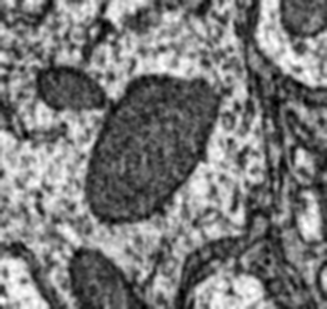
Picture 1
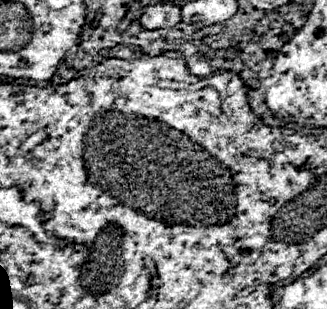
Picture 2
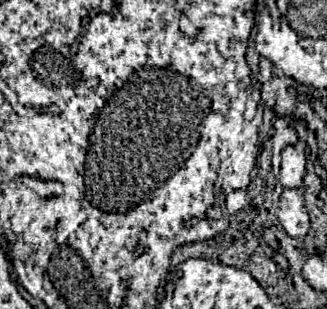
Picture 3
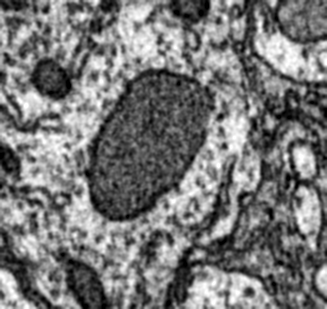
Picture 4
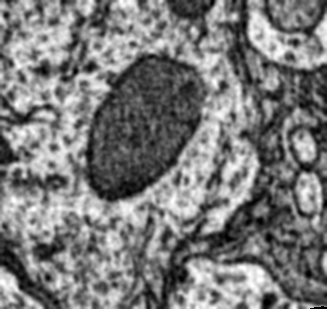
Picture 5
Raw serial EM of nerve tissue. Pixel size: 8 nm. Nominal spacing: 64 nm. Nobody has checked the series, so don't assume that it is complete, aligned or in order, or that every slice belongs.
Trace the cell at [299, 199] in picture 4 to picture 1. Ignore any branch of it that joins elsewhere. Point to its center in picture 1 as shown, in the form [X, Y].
[309, 217]

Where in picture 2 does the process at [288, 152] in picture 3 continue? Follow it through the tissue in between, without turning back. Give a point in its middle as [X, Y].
[158, 15]

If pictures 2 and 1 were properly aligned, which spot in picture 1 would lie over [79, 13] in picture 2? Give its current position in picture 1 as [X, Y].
[312, 82]

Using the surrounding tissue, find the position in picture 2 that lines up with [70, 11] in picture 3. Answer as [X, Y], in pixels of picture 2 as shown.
[41, 259]

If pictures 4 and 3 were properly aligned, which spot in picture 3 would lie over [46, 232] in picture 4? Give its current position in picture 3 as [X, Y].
[39, 216]

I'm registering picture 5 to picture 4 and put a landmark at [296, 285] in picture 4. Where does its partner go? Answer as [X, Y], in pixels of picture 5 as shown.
[301, 268]

